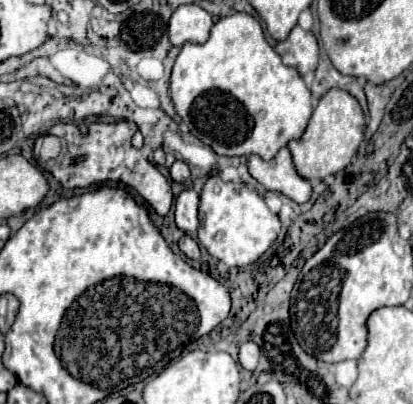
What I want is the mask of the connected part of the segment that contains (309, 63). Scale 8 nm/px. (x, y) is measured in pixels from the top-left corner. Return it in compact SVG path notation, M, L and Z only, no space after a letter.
M295 25L285 41L279 41L275 45L275 51L283 59L285 65L297 67L297 71L307 77L317 69L319 61L319 43L311 31L301 29Z

